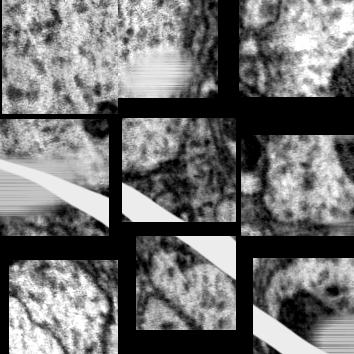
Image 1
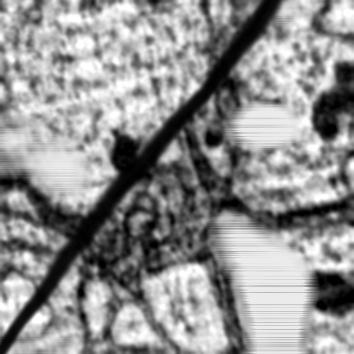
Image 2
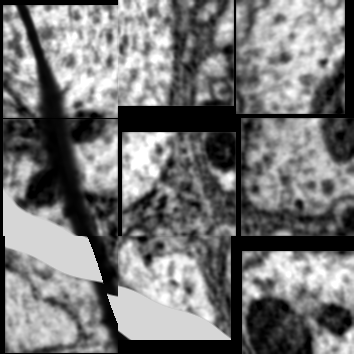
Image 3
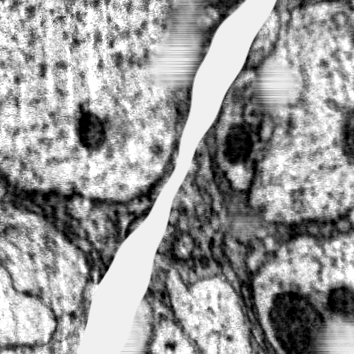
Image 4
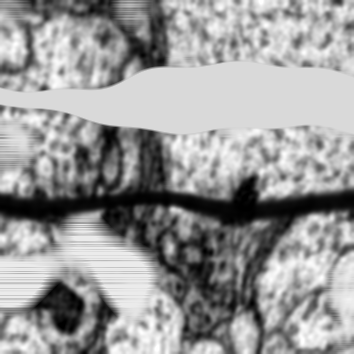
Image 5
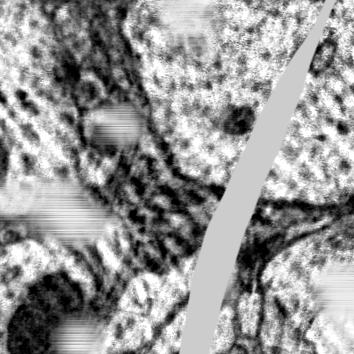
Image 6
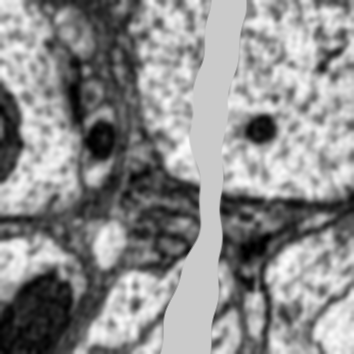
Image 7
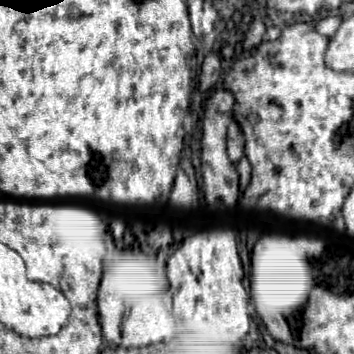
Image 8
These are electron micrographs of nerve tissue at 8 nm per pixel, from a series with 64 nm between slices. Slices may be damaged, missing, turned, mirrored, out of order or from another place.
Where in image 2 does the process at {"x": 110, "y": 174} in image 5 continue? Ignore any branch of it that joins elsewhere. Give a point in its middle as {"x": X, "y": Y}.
{"x": 229, "y": 106}

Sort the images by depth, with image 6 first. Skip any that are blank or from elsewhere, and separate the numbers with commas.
6, 7, 1, 3, 4, 2, 8, 5

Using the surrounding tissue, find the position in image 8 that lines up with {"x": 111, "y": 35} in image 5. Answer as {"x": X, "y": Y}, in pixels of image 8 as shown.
{"x": 241, "y": 71}

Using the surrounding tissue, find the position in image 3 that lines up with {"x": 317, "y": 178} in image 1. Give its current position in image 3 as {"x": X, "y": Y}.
{"x": 300, "y": 168}

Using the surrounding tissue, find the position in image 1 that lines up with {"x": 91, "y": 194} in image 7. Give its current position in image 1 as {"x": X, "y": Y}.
{"x": 254, "y": 201}

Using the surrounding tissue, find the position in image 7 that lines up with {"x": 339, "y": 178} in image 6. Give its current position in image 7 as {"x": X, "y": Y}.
{"x": 332, "y": 174}

